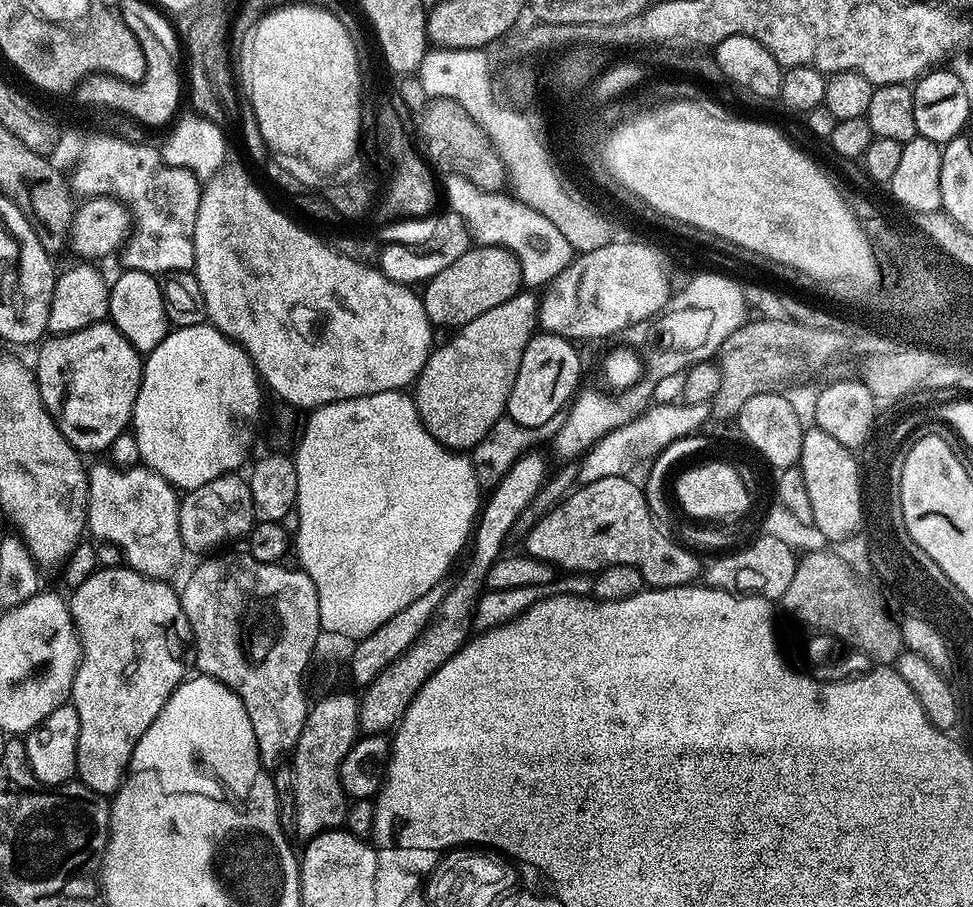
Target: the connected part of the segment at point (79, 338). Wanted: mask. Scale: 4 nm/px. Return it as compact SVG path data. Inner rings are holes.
M110 322L91 324L65 336L49 335L39 345L34 373L46 410L54 418L58 430L75 446L77 452L100 452L111 449L112 443L131 425L134 402L144 373L144 360L123 334Z

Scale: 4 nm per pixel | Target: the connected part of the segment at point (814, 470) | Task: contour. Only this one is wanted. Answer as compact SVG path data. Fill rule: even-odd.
M812 427L805 431L802 438L802 450L798 467L806 478L806 490L810 493L810 508L814 510L812 524L828 540L848 540L856 531L861 531L864 524L864 506L860 491L860 465L853 449L842 446L838 438L830 438L818 427Z

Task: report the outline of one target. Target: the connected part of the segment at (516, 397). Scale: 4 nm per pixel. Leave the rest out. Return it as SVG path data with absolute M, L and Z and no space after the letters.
M537 334L526 346L522 354L522 366L518 366L518 378L514 378L513 389L510 390L506 416L524 427L540 427L550 422L550 418L562 410L577 395L580 384L580 356L576 353L577 345L562 336Z

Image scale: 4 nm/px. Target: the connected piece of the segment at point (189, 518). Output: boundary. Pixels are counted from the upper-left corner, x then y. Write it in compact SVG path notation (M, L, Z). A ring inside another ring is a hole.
M228 473L204 486L191 489L180 500L179 536L185 551L199 556L213 551L214 546L226 540L245 537L255 522L249 484L243 475L237 473Z

